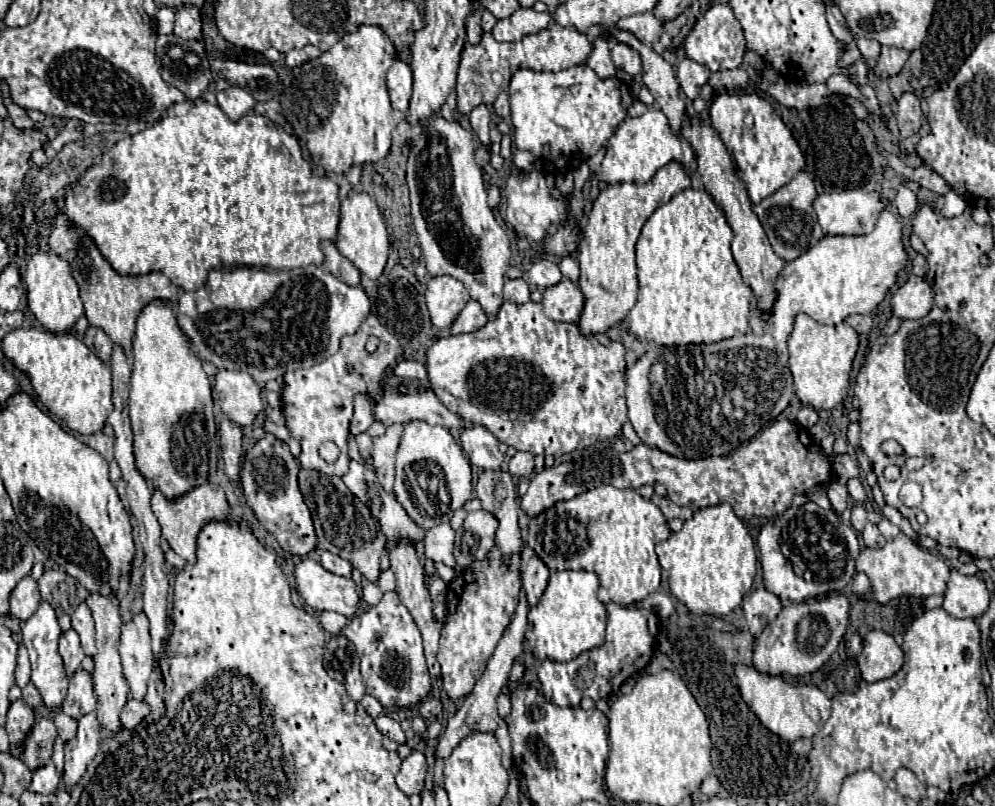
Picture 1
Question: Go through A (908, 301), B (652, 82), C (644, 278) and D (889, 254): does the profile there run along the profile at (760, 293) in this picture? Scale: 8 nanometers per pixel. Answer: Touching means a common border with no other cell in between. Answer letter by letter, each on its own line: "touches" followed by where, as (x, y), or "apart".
A: apart
B: touches (684, 124)
C: touches (730, 242)
D: touches (775, 299)

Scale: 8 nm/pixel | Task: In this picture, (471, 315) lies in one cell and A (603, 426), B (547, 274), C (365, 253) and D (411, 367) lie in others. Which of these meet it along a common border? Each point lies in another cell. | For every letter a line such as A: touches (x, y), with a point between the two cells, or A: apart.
A: touches (469, 332)
B: apart
C: apart
D: apart

